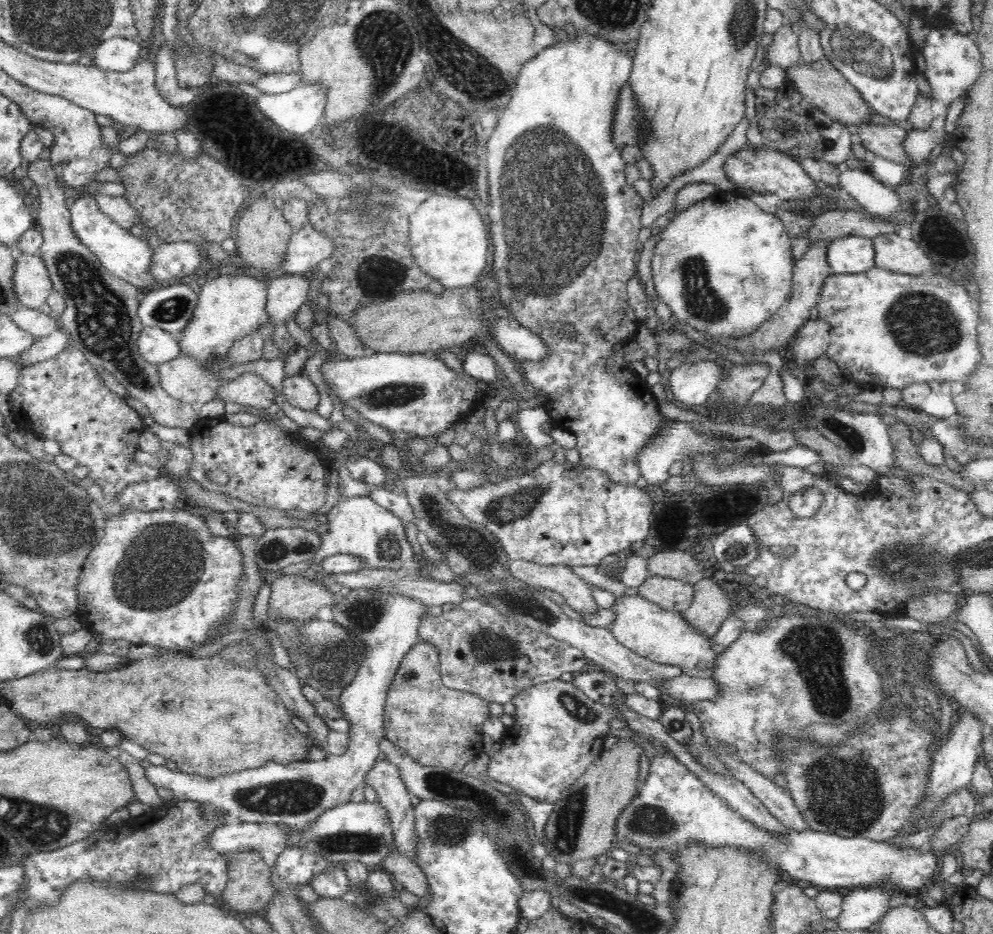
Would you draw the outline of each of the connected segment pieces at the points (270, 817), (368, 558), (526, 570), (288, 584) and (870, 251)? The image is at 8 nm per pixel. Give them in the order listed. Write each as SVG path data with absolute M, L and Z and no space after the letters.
M346 590L333 606L333 618L348 633L364 641L366 654L354 681L339 696L341 718L350 724L349 743L342 755L331 755L322 761L308 759L278 764L270 761L268 766L224 774L218 778L184 774L170 770L166 765L150 765L145 768L148 782L155 788L172 790L176 800L212 803L222 809L231 822L284 823L297 831L305 831L313 825L319 814L330 807L351 800L352 791L364 784L369 770L376 764L380 754L380 740L384 740L384 710L387 694L396 672L410 649L418 643L419 626L428 606L415 598L391 596L385 590Z
M368 495L342 498L327 513L328 530L320 535L322 544L315 552L316 562L336 554L351 554L363 560L363 566L382 568L384 570L398 570L413 562L413 549L406 539L403 520L394 516L389 510L378 506Z
M526 560L510 561L508 574L530 587L547 588L560 593L564 602L569 604L576 612L591 613L600 608L589 585L578 575L574 574L572 567L566 565L540 565Z
M298 574L273 576L270 583L269 618L302 622L316 617L319 608L334 602L335 594L328 591L328 584Z
M846 236L828 245L827 261L833 273L856 274L875 266L875 248L872 238Z

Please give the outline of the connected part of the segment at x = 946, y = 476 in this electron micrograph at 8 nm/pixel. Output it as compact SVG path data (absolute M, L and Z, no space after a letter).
M900 421L888 427L888 430L898 467L902 467L914 475L940 480L962 492L970 493L977 489L975 485L962 479L960 474L951 471L946 464L939 464L939 466L928 464L919 454L919 449L915 445L912 427L906 426Z

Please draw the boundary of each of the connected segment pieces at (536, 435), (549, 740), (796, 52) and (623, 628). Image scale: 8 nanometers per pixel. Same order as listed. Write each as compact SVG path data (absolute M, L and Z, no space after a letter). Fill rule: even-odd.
M523 405L516 414L516 422L519 431L526 436L526 441L534 447L535 450L542 451L550 449L553 453L558 450L556 442L551 434L545 434L541 429L543 424L550 424L549 415L544 406L538 408L526 409Z
M556 679L535 685L520 690L512 698L515 706L514 723L505 727L505 733L500 738L501 748L494 753L487 770L482 768L480 772L498 783L508 784L520 794L554 804L562 796L563 790L573 785L598 760L600 753L605 750L603 744L611 729L610 722L619 716L614 706L604 706L591 700L570 681Z
M785 24L773 34L772 44L767 46L765 60L770 65L790 69L801 62L799 38L791 25Z
M638 594L616 597L611 609L616 614L616 618L607 628L626 648L654 662L679 666L688 676L700 678L712 676L717 655L710 649L714 645L713 639L690 626L680 612L664 610Z

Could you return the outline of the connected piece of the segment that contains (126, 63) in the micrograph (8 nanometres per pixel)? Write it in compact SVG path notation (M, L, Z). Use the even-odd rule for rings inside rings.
M110 38L94 52L94 67L108 72L128 73L142 56L143 50L133 38Z

